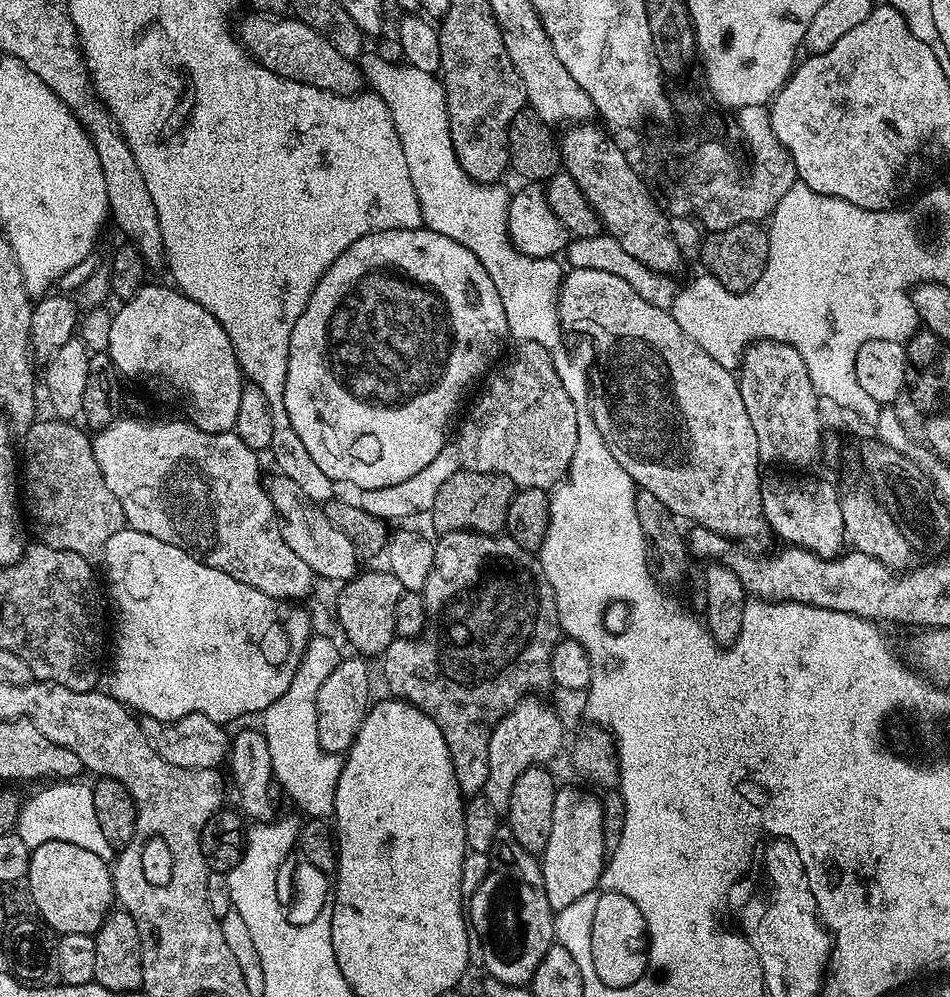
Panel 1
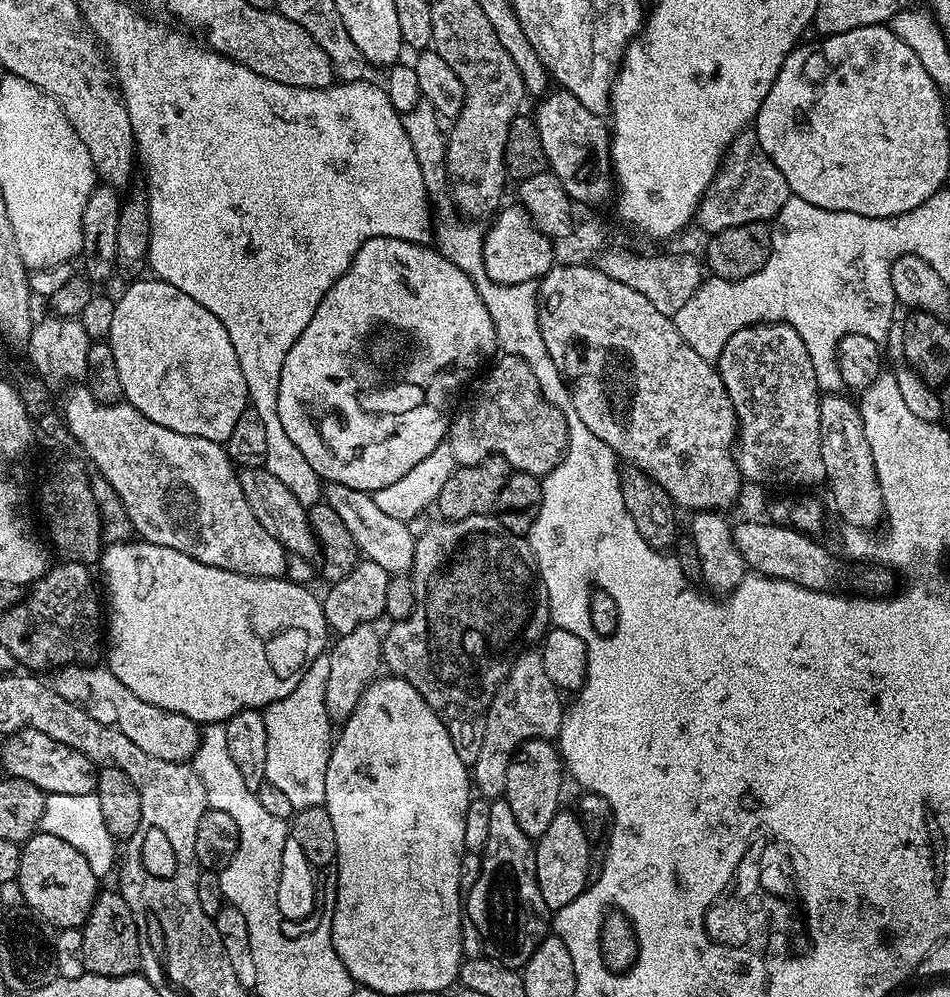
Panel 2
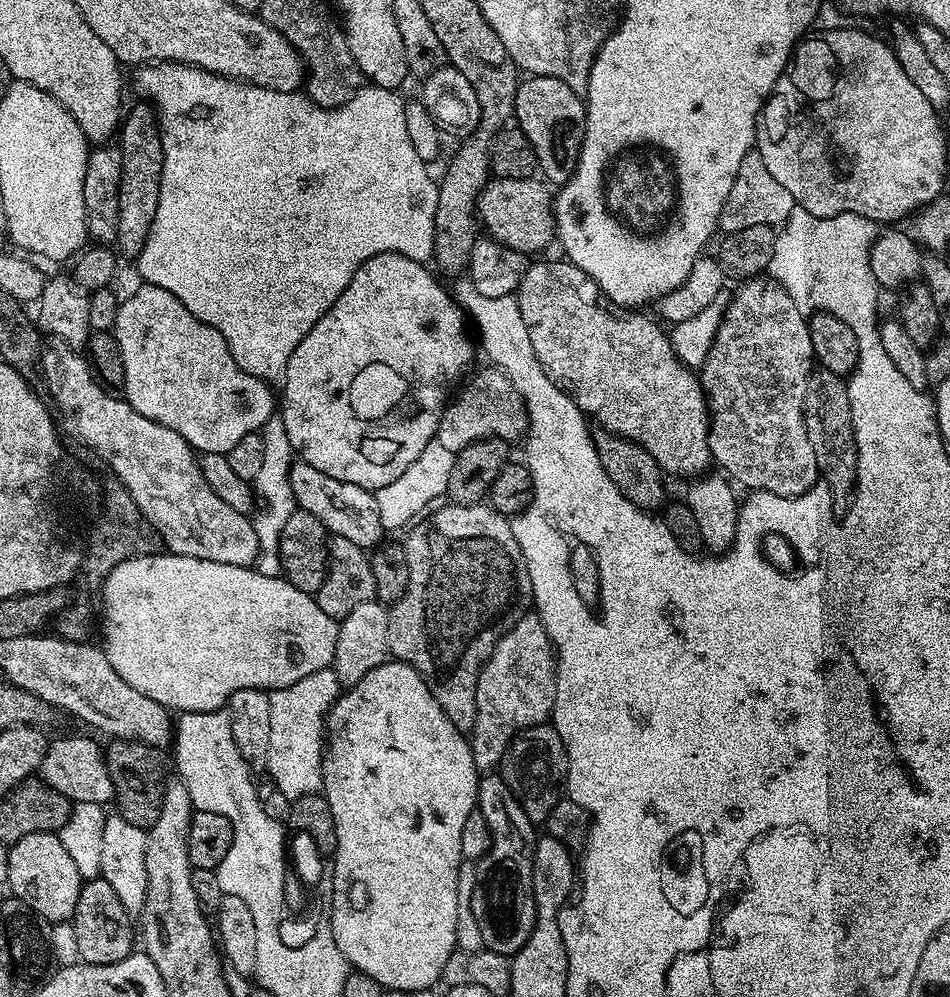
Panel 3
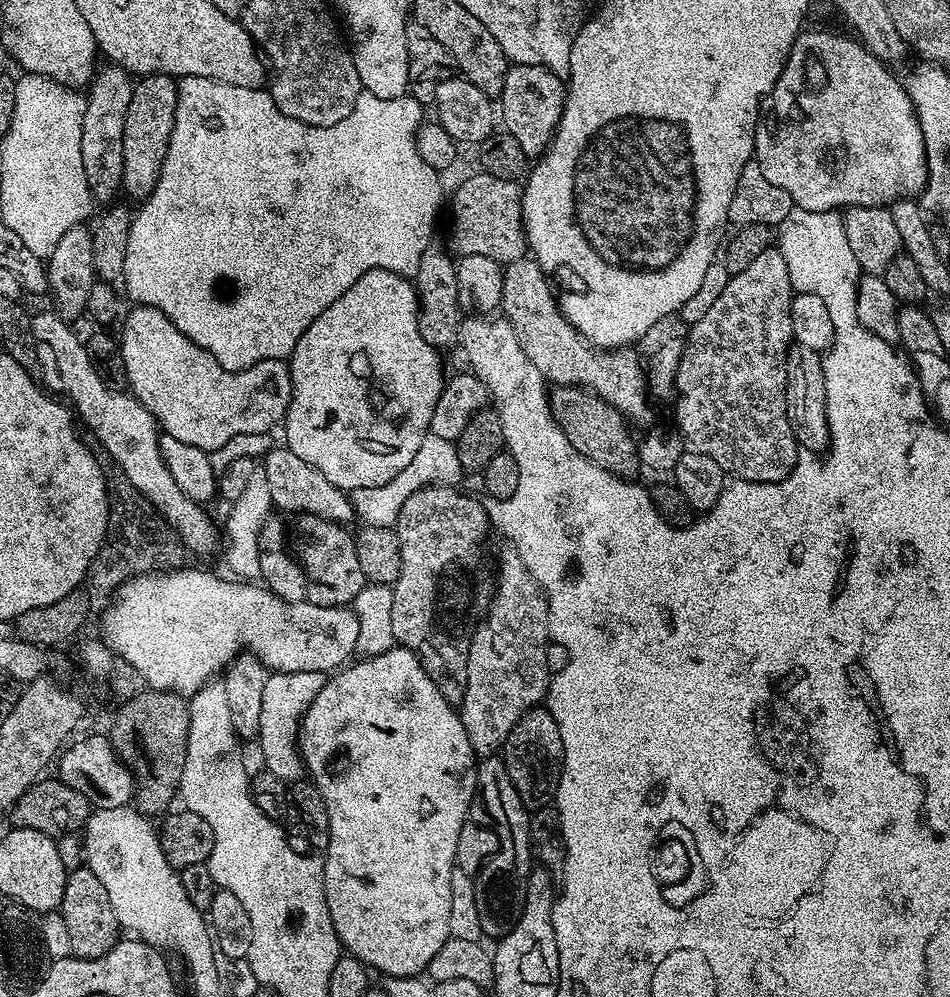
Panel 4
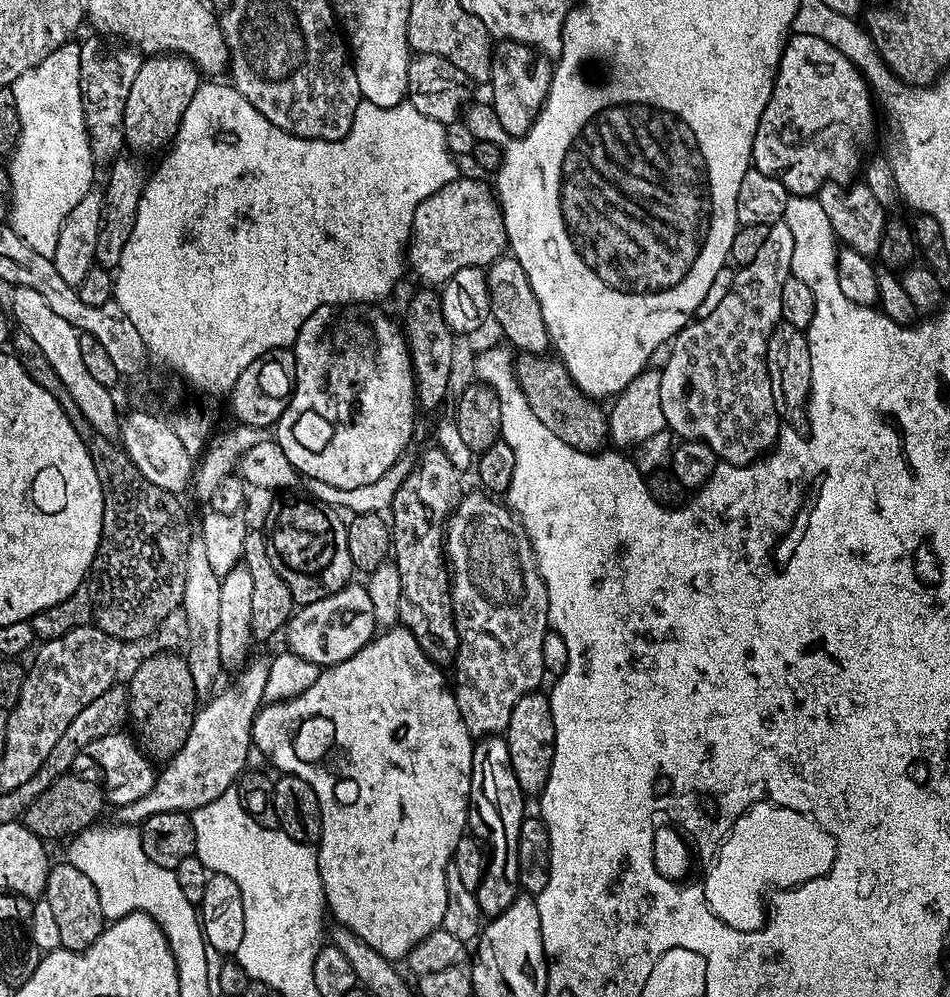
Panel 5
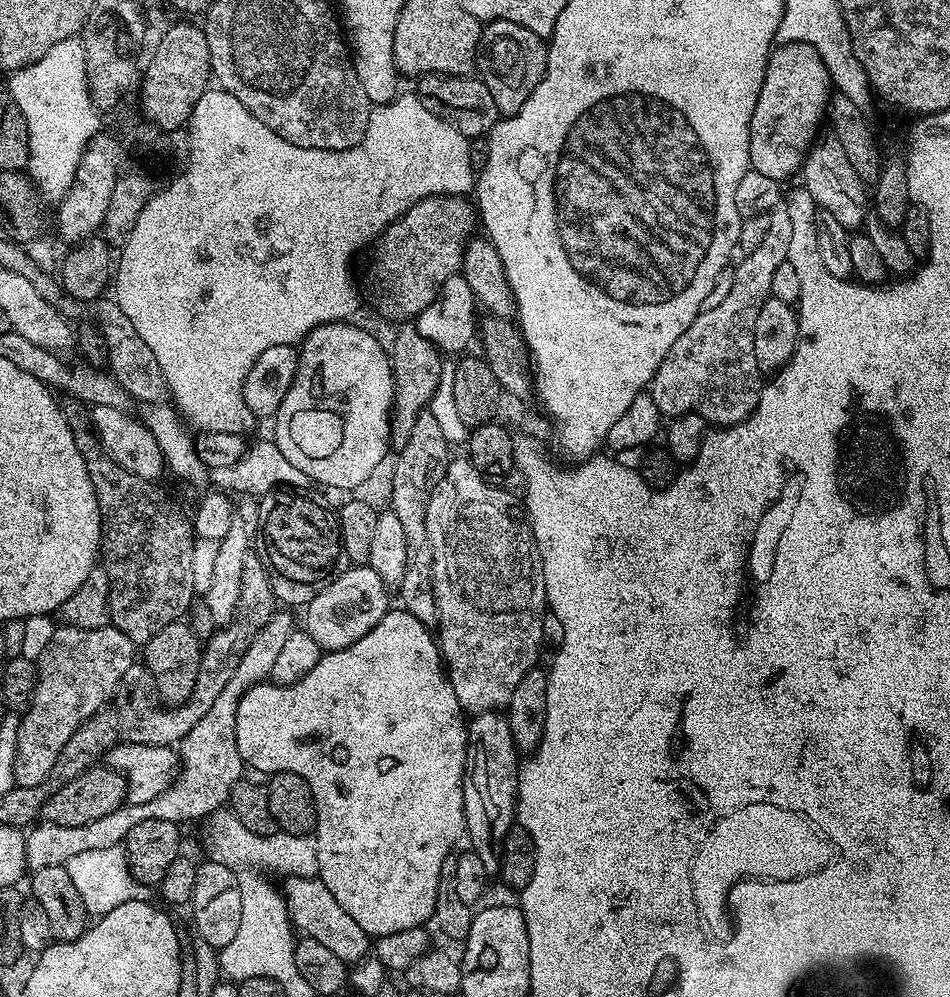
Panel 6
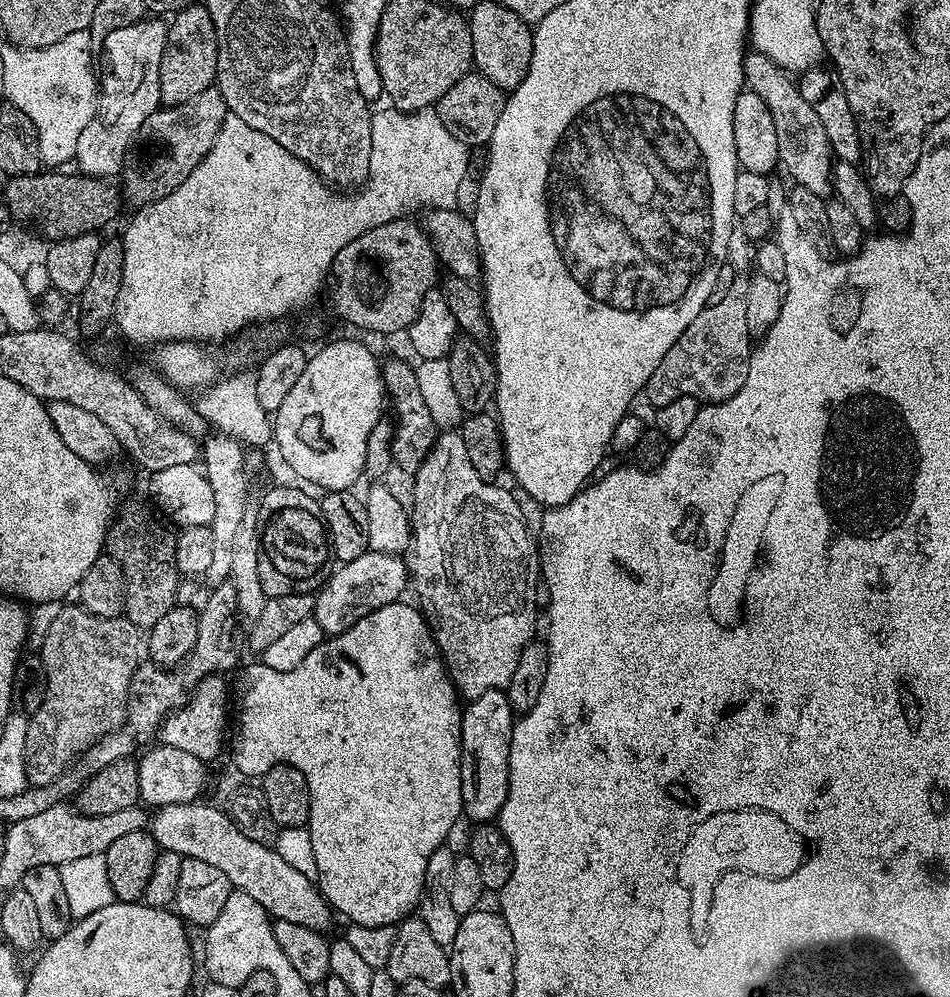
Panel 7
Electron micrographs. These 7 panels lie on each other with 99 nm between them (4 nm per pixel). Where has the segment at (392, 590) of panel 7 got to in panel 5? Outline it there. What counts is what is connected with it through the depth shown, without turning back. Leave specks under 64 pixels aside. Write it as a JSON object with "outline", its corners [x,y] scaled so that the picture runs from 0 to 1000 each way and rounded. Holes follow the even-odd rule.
{"outline":[[[367,584],[360,592],[347,596],[343,600],[319,607],[308,617],[301,627],[301,635],[303,634],[302,649],[306,654],[322,660],[324,664],[331,664],[338,668],[348,668],[377,656],[377,652],[381,652],[381,648],[391,644],[393,638],[397,637],[398,634],[398,627],[394,620],[394,604],[389,604],[386,589],[382,585],[375,585]]]}

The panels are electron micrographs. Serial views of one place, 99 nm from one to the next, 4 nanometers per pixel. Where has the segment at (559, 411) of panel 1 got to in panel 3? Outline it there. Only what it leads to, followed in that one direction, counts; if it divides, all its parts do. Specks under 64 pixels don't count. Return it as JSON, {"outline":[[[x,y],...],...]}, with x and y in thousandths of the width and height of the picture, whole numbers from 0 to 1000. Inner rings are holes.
{"outline":[[[514,367],[511,373],[503,374],[493,386],[491,385],[483,390],[484,398],[481,401],[479,398],[468,408],[461,423],[458,440],[465,443],[469,451],[479,455],[499,443],[515,441],[521,437],[526,441],[542,443],[555,434],[556,413],[552,408],[552,401],[532,373],[521,367]]]}

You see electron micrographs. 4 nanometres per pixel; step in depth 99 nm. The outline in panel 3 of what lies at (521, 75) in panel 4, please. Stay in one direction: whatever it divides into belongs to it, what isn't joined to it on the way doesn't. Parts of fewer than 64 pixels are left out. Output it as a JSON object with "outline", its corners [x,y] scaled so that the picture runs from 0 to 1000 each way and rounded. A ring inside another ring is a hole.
{"outline":[[[557,75],[543,85],[542,127],[557,139],[565,158],[565,170],[572,180],[582,186],[597,183],[606,170],[606,153],[615,135],[616,107],[612,93],[600,90],[600,86],[587,78]]]}

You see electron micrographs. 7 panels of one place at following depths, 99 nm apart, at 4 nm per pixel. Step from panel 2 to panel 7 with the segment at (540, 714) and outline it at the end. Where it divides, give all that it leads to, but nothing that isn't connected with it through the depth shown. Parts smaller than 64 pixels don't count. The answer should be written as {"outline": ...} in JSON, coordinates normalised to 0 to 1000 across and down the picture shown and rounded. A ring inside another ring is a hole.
{"outline":[[[467,431],[462,434],[457,443],[457,447],[451,452],[451,457],[444,463],[444,467],[440,471],[438,476],[438,482],[436,483],[436,495],[434,496],[434,504],[432,507],[432,521],[434,523],[434,549],[432,551],[432,578],[436,583],[436,590],[438,586],[438,598],[437,601],[440,603],[440,609],[443,614],[446,615],[446,621],[451,623],[452,630],[455,631],[459,639],[459,647],[463,650],[463,657],[467,664],[467,669],[472,672],[472,678],[476,681],[476,687],[479,688],[481,695],[485,699],[492,700],[493,702],[498,702],[503,700],[507,696],[512,696],[512,692],[520,692],[521,690],[531,692],[534,691],[537,680],[541,676],[541,672],[545,669],[545,660],[549,660],[549,652],[555,648],[555,646],[561,645],[562,639],[560,638],[564,634],[564,589],[567,591],[571,586],[571,554],[560,543],[560,538],[556,535],[556,526],[552,523],[552,514],[547,511],[547,506],[534,493],[531,489],[525,489],[525,484],[519,483],[517,481],[509,481],[503,475],[503,471],[499,471],[499,467],[495,467],[495,455],[491,455],[491,443],[486,443],[483,432],[480,431]]]}

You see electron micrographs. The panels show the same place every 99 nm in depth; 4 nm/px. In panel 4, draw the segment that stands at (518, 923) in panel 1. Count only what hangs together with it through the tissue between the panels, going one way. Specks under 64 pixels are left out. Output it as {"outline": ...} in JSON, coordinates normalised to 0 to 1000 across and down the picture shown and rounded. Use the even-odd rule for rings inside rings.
{"outline":[[[525,757],[511,758],[501,767],[501,795],[497,801],[496,821],[518,830],[524,837],[524,853],[500,880],[503,925],[507,925],[509,939],[532,939],[545,925],[552,912],[556,878],[562,870],[562,840],[558,834],[557,811],[553,810],[529,761]]]}

